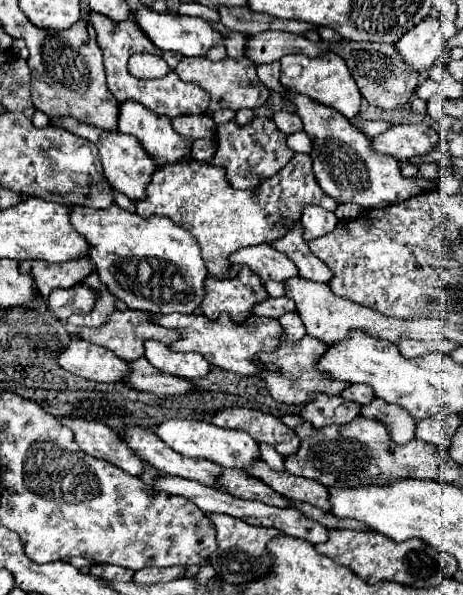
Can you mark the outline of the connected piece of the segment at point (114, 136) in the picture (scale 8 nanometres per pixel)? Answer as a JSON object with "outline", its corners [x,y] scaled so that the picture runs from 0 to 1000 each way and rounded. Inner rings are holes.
{"outline":[[[132,200],[132,213],[140,213],[145,220],[153,220],[162,227],[184,230],[188,237],[197,237],[214,250],[227,297],[235,301],[235,308],[244,311],[248,321],[274,328],[283,338],[309,338],[317,331],[313,318],[326,308],[326,297],[335,291],[335,274],[326,271],[326,264],[317,264],[317,257],[309,254],[296,230],[266,227],[257,220],[231,224],[222,217],[205,217],[205,213],[192,213],[192,210],[171,210],[162,200]]]}

